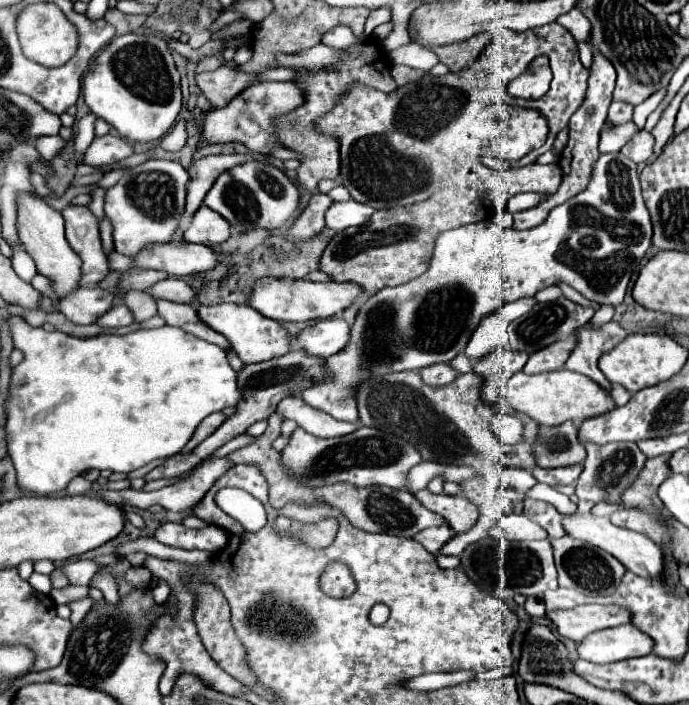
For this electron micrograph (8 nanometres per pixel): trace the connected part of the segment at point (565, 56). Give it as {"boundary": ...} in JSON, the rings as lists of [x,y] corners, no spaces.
{"boundary":[[[557,22],[545,24],[545,54],[549,56],[549,68],[553,72],[553,80],[551,80],[551,88],[545,96],[537,98],[537,100],[519,100],[513,104],[519,104],[523,108],[535,108],[539,110],[547,122],[549,122],[549,138],[543,144],[543,152],[551,150],[555,136],[559,134],[559,130],[567,128],[571,114],[575,114],[575,110],[579,108],[579,104],[585,100],[585,92],[587,92],[587,80],[589,78],[589,70],[587,70],[579,59],[577,44],[573,40],[573,36],[561,28]]]}

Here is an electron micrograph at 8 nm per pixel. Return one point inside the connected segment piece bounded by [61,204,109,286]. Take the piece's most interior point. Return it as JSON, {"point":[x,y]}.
{"point":[81,229]}

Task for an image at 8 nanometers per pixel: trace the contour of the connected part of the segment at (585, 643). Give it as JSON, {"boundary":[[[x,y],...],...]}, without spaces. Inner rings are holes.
{"boundary":[[[621,624],[591,632],[577,644],[577,654],[595,664],[611,664],[635,656],[645,656],[653,648],[653,640],[633,624]]]}

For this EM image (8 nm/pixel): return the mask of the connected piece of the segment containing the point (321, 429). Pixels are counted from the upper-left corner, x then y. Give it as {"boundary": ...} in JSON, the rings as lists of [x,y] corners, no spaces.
{"boundary":[[[287,396],[287,398],[283,398],[275,412],[283,420],[289,420],[289,418],[295,420],[299,424],[299,428],[303,428],[309,434],[319,436],[319,438],[345,436],[345,434],[351,434],[355,428],[359,428],[359,424],[339,422],[339,420],[333,420],[329,414],[311,408],[301,396]]]}

